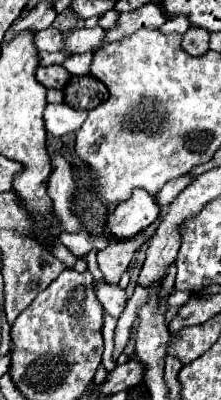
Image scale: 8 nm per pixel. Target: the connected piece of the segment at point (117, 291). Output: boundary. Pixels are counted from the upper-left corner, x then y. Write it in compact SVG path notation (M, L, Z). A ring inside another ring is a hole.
M98 281L98 283L94 283L94 291L96 291L96 299L102 303L104 311L118 319L126 307L124 289L120 289L118 285L112 285L108 281Z

